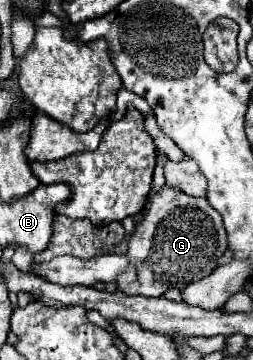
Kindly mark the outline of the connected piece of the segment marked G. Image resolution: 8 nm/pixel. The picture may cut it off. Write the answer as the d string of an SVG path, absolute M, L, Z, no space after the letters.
M168 184L148 194L148 210L126 242L126 258L130 264L118 274L114 284L128 296L148 298L160 298L170 288L184 290L190 282L202 280L216 268L218 258L228 248L222 216L208 204L208 200L192 198Z

